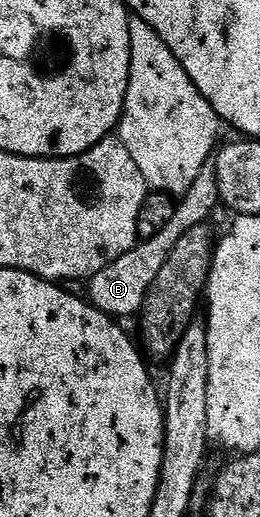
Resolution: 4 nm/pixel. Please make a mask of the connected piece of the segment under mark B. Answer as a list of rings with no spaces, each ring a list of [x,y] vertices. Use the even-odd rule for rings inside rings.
[[[212,158],[202,166],[193,185],[176,202],[173,218],[168,225],[165,225],[161,233],[157,233],[156,237],[151,239],[138,242],[134,247],[131,247],[129,253],[122,254],[117,261],[111,262],[105,269],[90,276],[87,283],[89,285],[87,299],[91,306],[114,319],[140,314],[144,299],[158,274],[161,273],[165,261],[172,255],[174,246],[181,241],[181,237],[185,233],[189,233],[190,229],[204,226],[216,207],[220,206],[220,200],[216,163]]]

